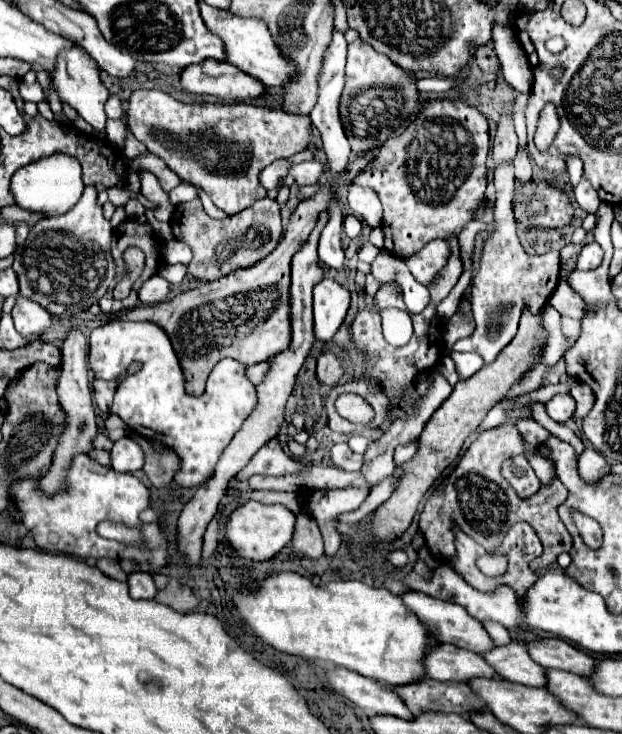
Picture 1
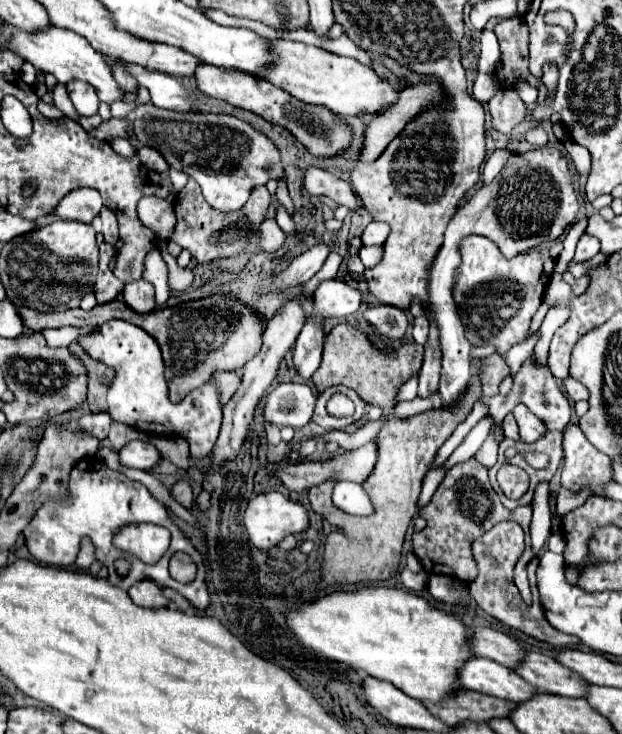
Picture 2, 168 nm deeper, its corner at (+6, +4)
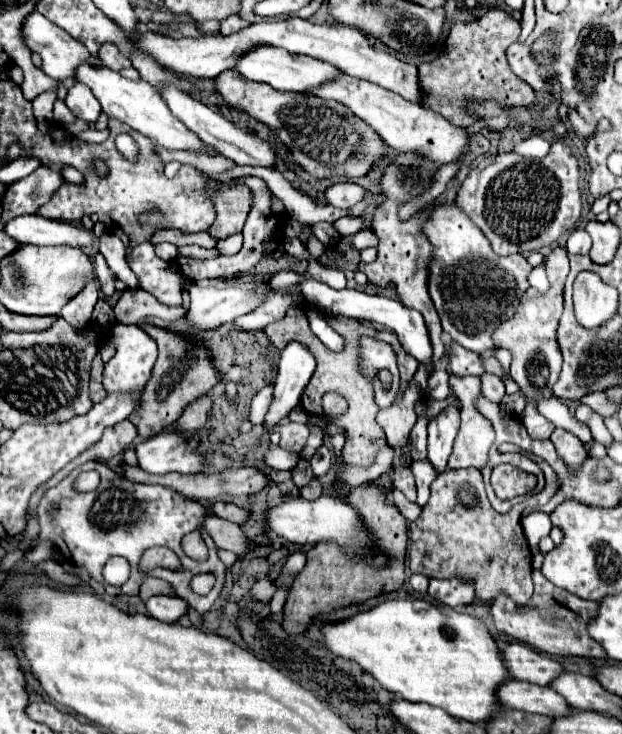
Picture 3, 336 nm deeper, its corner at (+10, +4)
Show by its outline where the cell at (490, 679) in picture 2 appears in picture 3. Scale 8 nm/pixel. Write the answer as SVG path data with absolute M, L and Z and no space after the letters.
M510 680L508 684L500 686L498 698L504 704L504 708L544 714L550 718L564 718L572 712L570 704L552 688L548 686L544 688L520 680Z

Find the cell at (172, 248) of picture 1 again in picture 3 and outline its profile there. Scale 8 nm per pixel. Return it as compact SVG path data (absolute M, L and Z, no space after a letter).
M162 242L162 244L156 244L154 246L154 252L156 252L156 256L158 258L162 258L162 260L174 260L176 258L176 254L178 254L178 250L176 250L176 246L174 244L170 244L170 242Z

